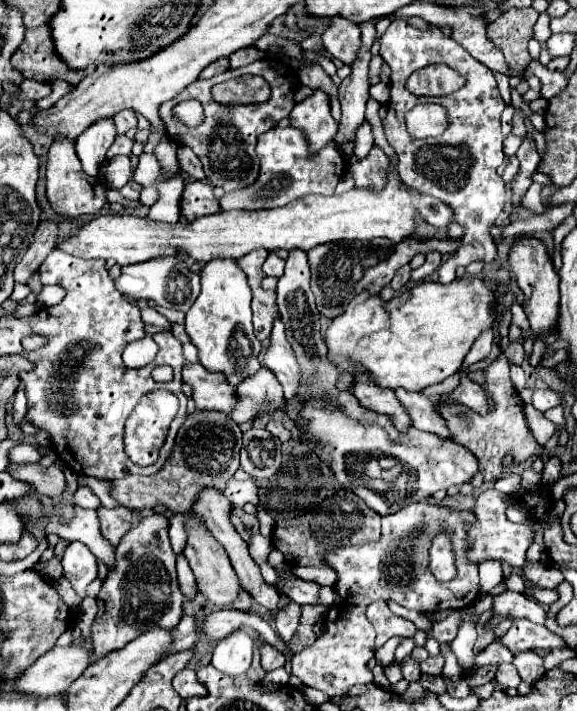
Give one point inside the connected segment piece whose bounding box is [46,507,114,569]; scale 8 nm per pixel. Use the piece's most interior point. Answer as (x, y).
(85, 527)

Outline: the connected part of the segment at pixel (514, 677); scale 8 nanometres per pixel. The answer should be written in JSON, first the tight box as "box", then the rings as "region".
{"box":[496,663,520,687],"region":[[[508,663],[508,665],[500,665],[498,667],[498,671],[496,671],[496,681],[500,683],[500,685],[504,685],[504,687],[518,687],[518,683],[520,683],[520,675],[518,675],[518,671],[516,671],[516,667],[512,665],[512,663]]]}

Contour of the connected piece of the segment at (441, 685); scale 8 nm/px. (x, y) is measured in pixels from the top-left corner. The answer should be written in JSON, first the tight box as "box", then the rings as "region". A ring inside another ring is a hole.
{"box":[418,673,446,695],"region":[[[422,673],[418,681],[420,681],[420,685],[422,685],[424,689],[428,689],[428,691],[434,691],[434,693],[438,693],[438,695],[446,693],[446,683],[444,683],[444,679],[442,679],[440,675]]]}

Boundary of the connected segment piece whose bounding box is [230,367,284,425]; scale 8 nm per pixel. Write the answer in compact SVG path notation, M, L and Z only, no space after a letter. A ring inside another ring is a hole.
M260 367L258 373L246 377L238 385L238 391L240 391L242 403L240 403L240 407L236 407L236 411L230 413L230 417L238 425L258 417L266 409L274 411L284 399L280 381L266 367Z

